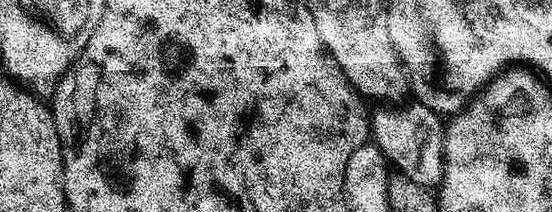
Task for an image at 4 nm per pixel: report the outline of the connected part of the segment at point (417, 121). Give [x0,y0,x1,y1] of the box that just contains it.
[370,103,445,189]

